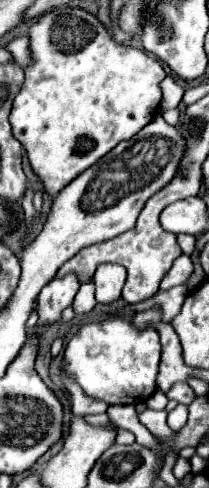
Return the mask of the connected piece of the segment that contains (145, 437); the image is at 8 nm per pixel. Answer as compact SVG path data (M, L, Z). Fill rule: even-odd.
M118 404L118 406L108 406L108 416L110 420L118 426L118 428L124 428L124 430L130 430L134 436L136 436L136 442L138 444L144 444L146 448L154 446L156 448L156 438L148 432L148 428L144 428L140 422L138 422L138 416L136 416L136 410L134 406L128 406L128 404Z

